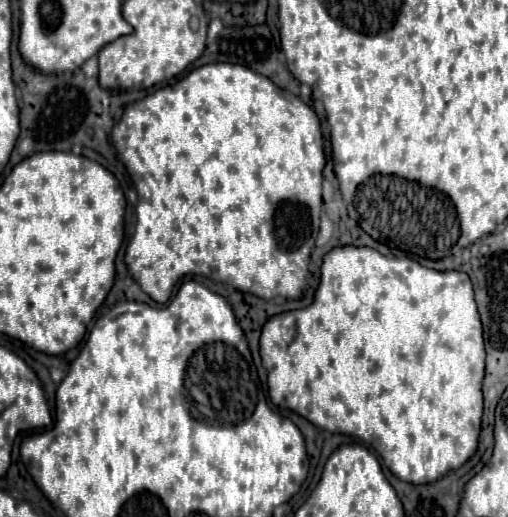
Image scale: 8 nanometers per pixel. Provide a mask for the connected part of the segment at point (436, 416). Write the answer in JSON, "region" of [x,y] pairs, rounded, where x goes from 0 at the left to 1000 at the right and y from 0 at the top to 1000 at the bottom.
{"region":[[[695,474],[659,478],[636,497],[632,551],[620,567],[616,590],[533,613],[518,632],[510,675],[514,675],[518,706],[530,718],[530,772],[537,776],[537,783],[545,783],[549,791],[581,795],[616,822],[644,830],[652,838],[671,838],[711,849],[715,857],[730,861],[742,872],[742,880],[750,880],[762,907],[797,934],[813,934],[813,938],[852,934],[876,923],[884,911],[896,911],[907,899],[915,899],[943,865],[947,807],[951,807],[955,663],[951,663],[951,632],[947,632],[943,602],[927,559],[927,540],[919,528],[852,524],[825,513],[813,501],[758,497],[726,478],[695,478]]]}

